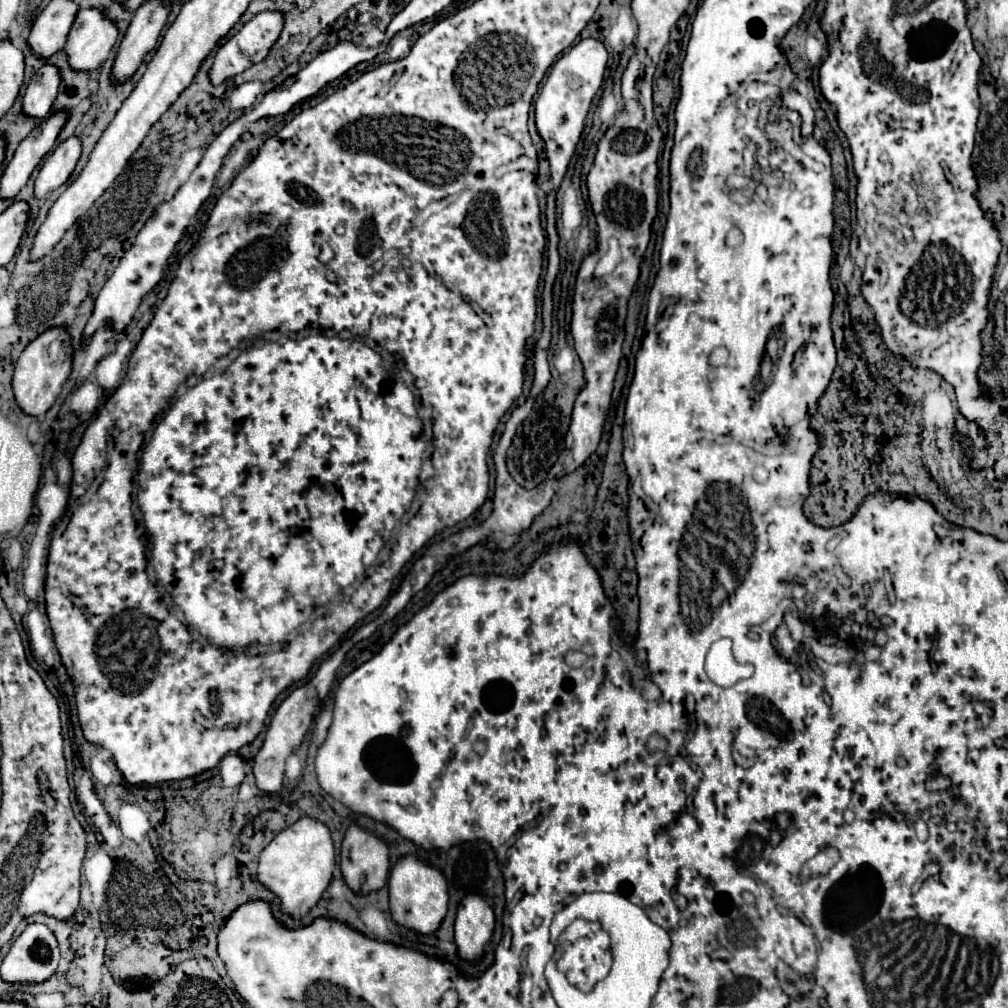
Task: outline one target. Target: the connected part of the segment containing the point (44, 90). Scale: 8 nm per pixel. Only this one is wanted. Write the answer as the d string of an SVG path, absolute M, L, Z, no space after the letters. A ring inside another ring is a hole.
M43 65L31 77L27 91L23 95L23 115L33 117L33 119L47 117L57 97L59 83L61 83L59 69L53 65Z

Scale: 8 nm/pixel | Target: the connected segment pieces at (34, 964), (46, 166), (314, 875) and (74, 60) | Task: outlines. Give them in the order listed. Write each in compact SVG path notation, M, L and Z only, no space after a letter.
M29 925L11 945L11 951L1 963L1 979L5 983L43 983L57 971L59 963L59 945L53 931L45 925Z
M69 137L55 151L51 151L35 179L35 199L43 199L49 191L61 187L75 169L79 155L81 141L77 137Z
M309 817L299 819L287 827L261 851L257 881L279 897L281 911L289 917L305 917L309 909L321 899L335 869L335 849L329 829Z
M79 9L71 25L65 53L69 67L77 73L97 69L117 41L117 27L99 9Z

